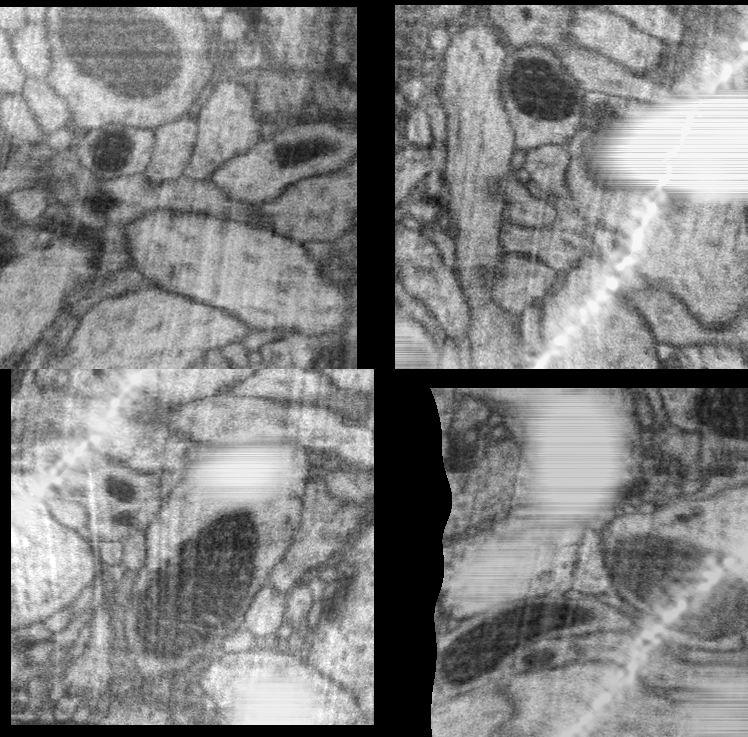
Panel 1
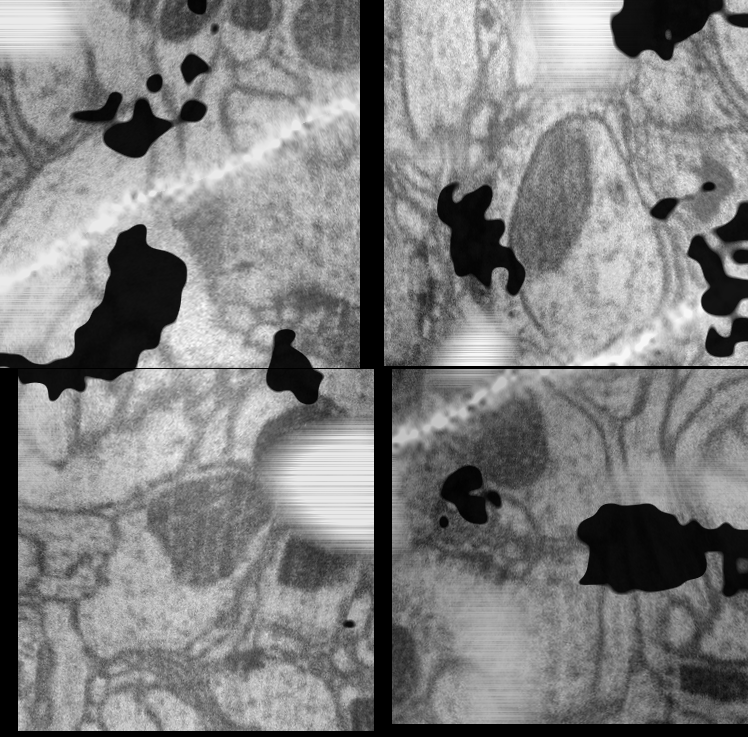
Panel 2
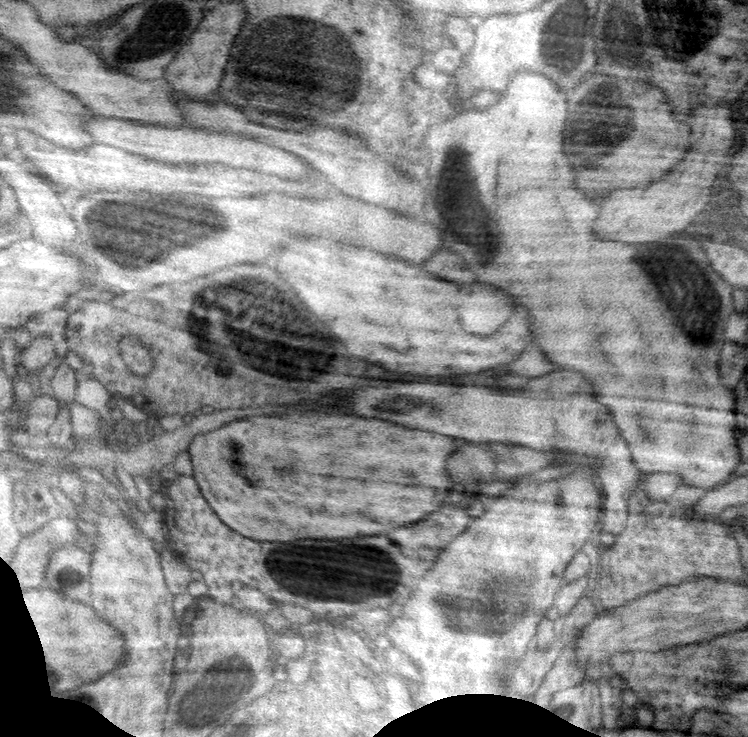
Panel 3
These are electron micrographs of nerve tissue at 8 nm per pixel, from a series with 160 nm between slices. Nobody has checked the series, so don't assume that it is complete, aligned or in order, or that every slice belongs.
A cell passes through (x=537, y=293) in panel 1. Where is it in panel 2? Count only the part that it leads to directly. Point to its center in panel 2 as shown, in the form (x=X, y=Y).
(x=45, y=418)

